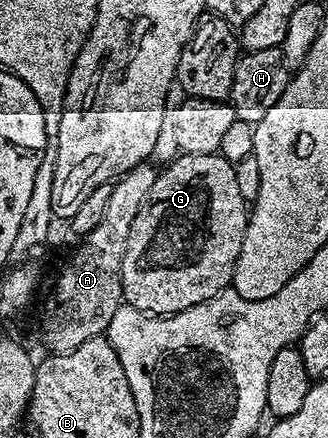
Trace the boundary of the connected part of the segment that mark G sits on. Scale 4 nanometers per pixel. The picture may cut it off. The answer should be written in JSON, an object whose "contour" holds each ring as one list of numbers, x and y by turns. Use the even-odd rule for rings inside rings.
{"contour":[[220,152,181,153,165,173,158,174,151,200,133,221,127,255,123,255,121,292,132,308,150,315,182,313,184,309,204,306,206,301,230,288,251,212,250,202,245,202,245,193,237,178,237,169,238,166]]}

